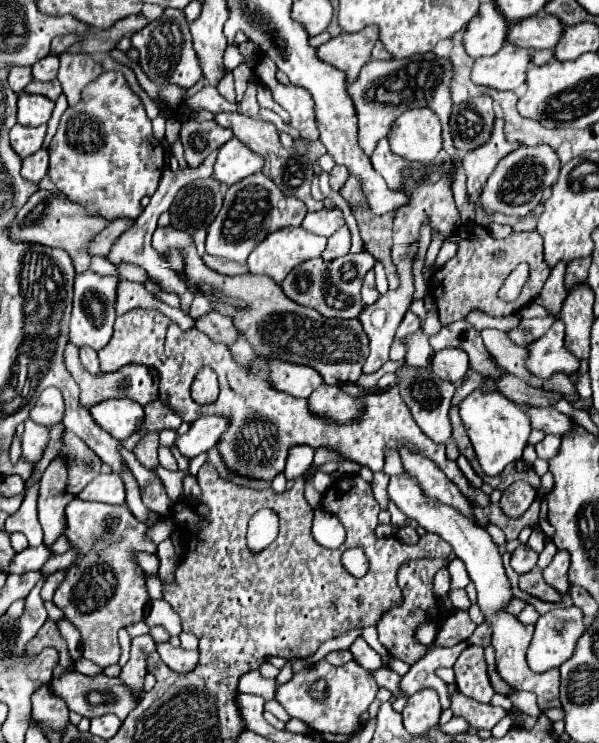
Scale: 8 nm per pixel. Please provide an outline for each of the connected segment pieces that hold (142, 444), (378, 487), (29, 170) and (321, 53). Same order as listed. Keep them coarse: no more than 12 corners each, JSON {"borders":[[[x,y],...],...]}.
{"borders":[[[146,434],[134,448],[138,462],[150,472],[158,468],[156,434]],[[374,472],[372,490],[382,510],[388,506],[386,494],[390,476]],[[48,150],[24,158],[22,176],[38,184],[48,172]],[[378,28],[330,38],[318,58],[352,84],[370,60]]]}

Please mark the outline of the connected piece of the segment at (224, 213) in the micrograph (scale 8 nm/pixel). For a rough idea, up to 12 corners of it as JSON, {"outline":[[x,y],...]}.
{"outline":[[256,172],[228,188],[206,252],[246,264],[270,232],[300,226],[302,200]]}

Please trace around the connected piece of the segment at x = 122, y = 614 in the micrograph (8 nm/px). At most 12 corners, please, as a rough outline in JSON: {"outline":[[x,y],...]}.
{"outline":[[126,506],[66,512],[80,548],[54,604],[100,668],[148,602],[134,550],[156,552]]}

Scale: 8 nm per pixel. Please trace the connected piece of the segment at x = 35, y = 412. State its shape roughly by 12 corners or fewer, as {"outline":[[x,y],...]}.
{"outline":[[46,388],[30,418],[52,426],[64,418],[58,388]]}

